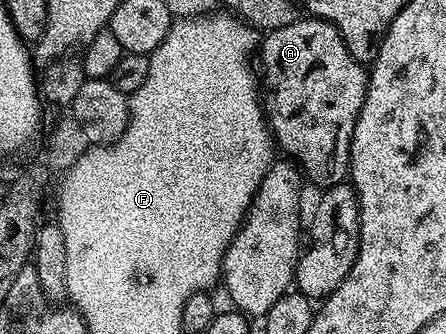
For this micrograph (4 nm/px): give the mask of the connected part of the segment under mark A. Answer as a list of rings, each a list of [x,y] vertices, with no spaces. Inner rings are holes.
[[[298,17],[283,29],[268,32],[259,43],[259,87],[276,146],[289,154],[286,156],[297,164],[302,176],[317,189],[346,182],[355,121],[363,109],[369,77],[363,64],[351,57],[335,24],[316,17]]]

